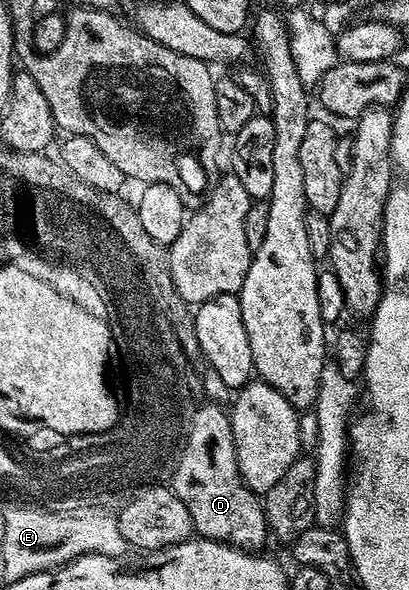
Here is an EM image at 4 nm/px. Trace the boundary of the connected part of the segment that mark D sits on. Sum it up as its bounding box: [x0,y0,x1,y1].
[174,404,269,552]

